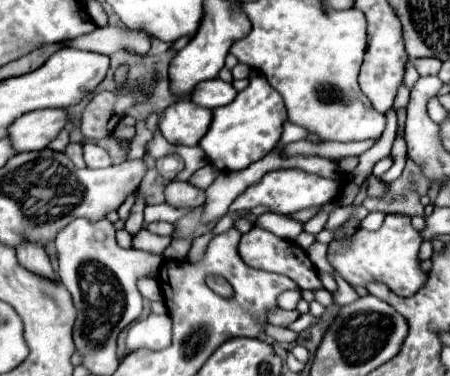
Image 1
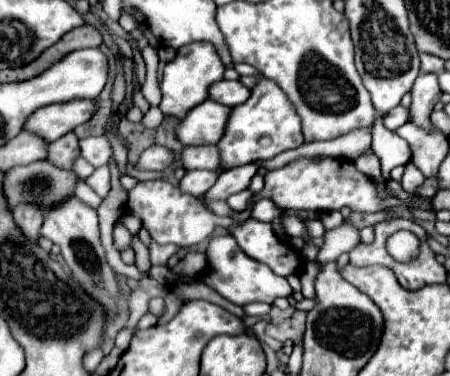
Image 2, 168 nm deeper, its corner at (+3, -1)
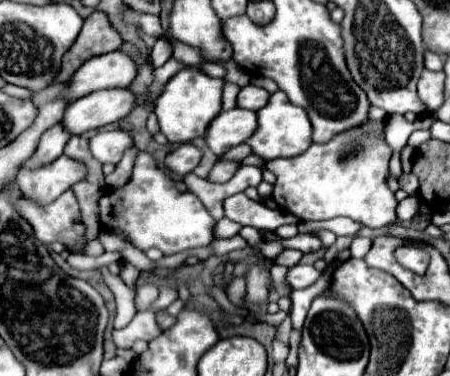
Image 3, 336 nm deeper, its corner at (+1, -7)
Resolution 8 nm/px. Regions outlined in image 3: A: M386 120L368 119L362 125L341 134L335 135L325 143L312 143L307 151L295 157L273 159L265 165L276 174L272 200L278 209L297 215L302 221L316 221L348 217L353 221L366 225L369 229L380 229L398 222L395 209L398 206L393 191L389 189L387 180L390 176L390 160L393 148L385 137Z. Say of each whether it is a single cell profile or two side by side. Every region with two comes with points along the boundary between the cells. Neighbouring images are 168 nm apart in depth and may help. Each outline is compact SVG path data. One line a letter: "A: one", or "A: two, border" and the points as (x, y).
A: one

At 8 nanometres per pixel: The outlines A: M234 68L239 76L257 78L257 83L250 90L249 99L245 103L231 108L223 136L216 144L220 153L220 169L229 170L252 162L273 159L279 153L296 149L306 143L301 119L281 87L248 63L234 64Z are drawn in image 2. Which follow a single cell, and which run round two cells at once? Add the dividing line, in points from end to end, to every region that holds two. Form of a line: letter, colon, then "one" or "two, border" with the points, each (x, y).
A: one

